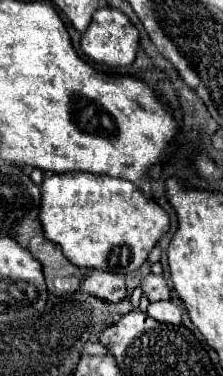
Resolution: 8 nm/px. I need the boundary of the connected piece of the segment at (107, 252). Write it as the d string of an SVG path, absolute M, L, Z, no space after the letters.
M66 172L66 174L50 174L44 176L40 184L42 202L38 220L42 224L42 232L50 242L56 242L64 256L78 268L84 270L104 270L112 274L128 274L146 262L154 244L162 238L162 234L170 228L168 214L150 198L146 198L132 182L112 178L112 176L96 176L84 172Z

